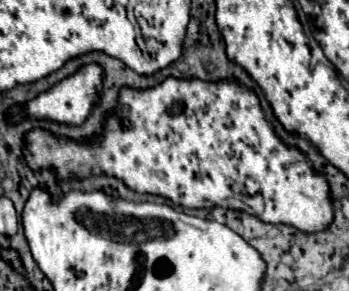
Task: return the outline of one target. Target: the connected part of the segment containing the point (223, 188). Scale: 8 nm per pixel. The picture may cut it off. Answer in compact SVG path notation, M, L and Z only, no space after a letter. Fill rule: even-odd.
M168 77L158 87L148 91L122 89L120 91L120 127L116 115L106 119L106 135L90 145L80 145L70 139L56 139L46 131L34 129L26 137L26 161L32 169L56 167L60 177L76 173L86 177L90 173L108 173L122 179L138 193L152 193L172 199L182 207L230 207L258 213L266 223L286 223L300 231L322 231L332 223L332 201L326 179L316 173L310 161L298 151L286 147L268 125L258 97L240 87L236 81L204 83L198 79L178 81ZM260 195L264 209L256 211L252 199Z

